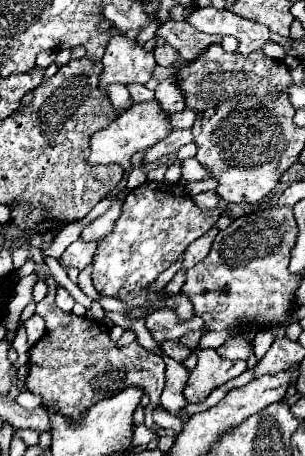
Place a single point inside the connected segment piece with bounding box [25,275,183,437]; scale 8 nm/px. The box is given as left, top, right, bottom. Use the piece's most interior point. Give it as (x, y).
(75, 364)

